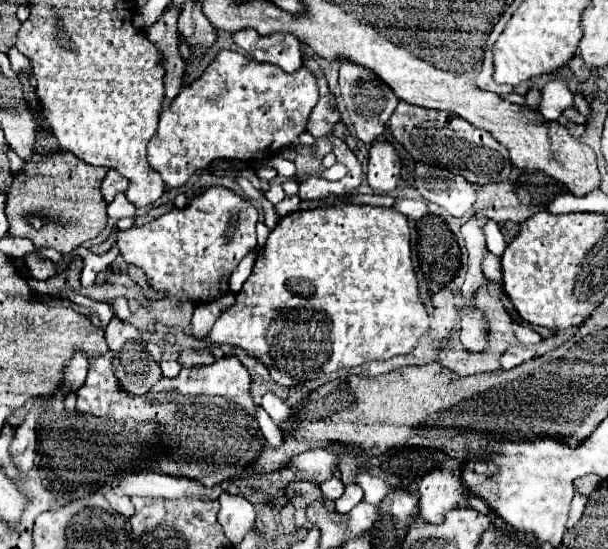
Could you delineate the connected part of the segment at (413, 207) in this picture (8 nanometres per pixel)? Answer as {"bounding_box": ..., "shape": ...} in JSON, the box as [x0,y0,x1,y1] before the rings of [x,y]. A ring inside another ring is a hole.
{"bounding_box":[394,198,428,220],"shape":[[[396,198],[394,208],[396,208],[400,214],[404,214],[404,216],[408,216],[408,218],[414,218],[414,220],[422,218],[422,216],[428,212],[428,208],[426,208],[426,204],[424,204],[422,200],[406,200],[406,198]]]}

